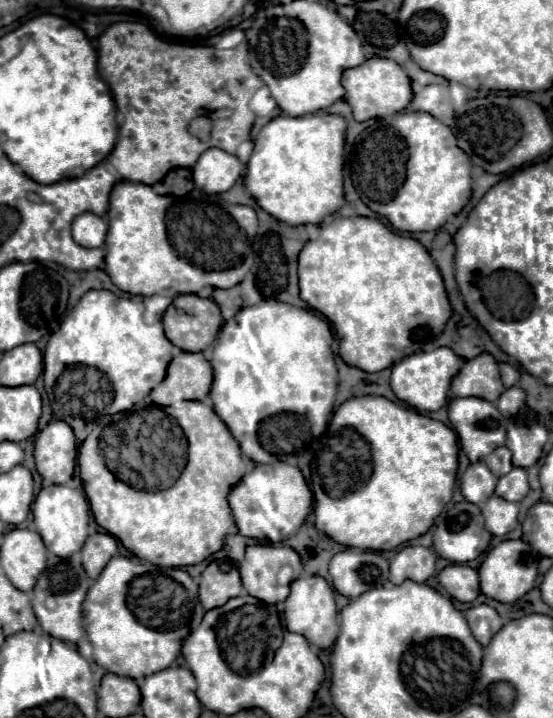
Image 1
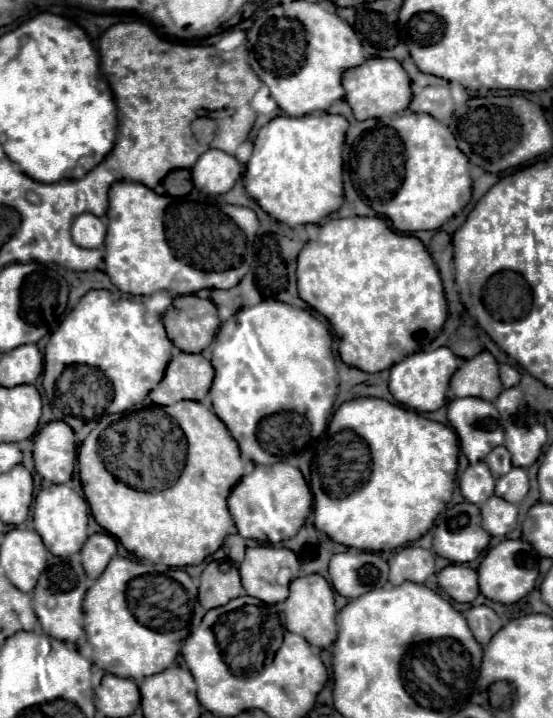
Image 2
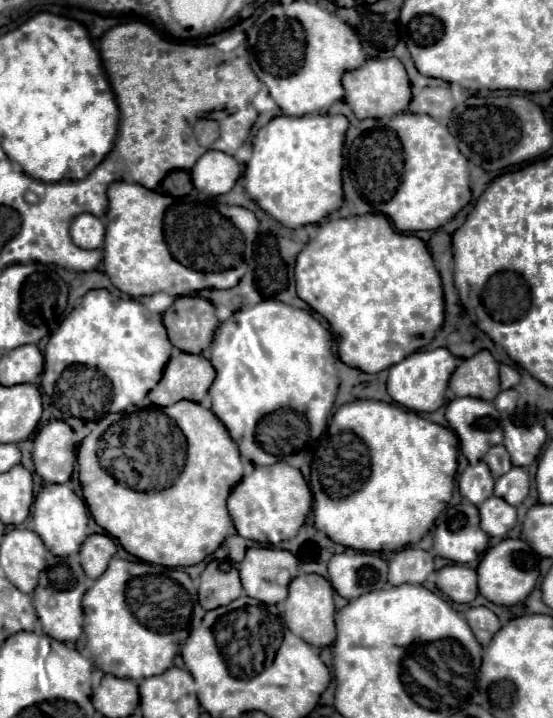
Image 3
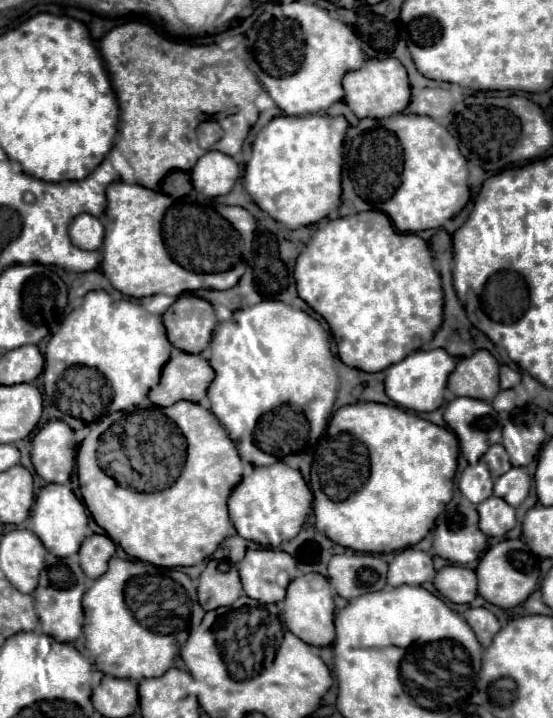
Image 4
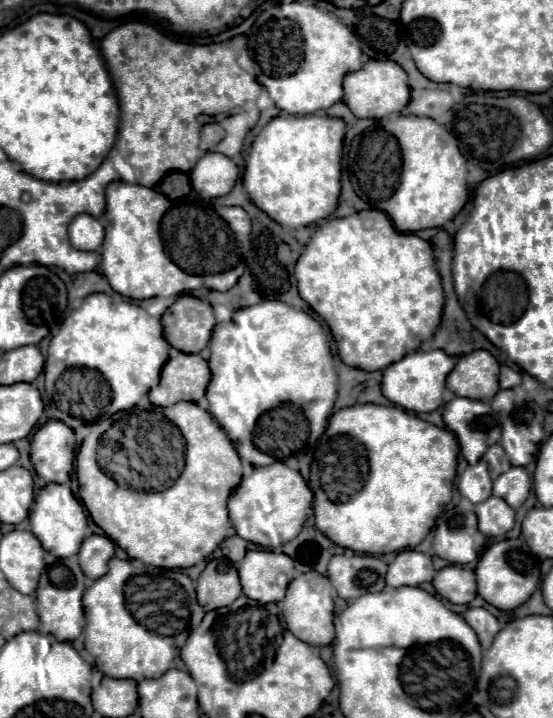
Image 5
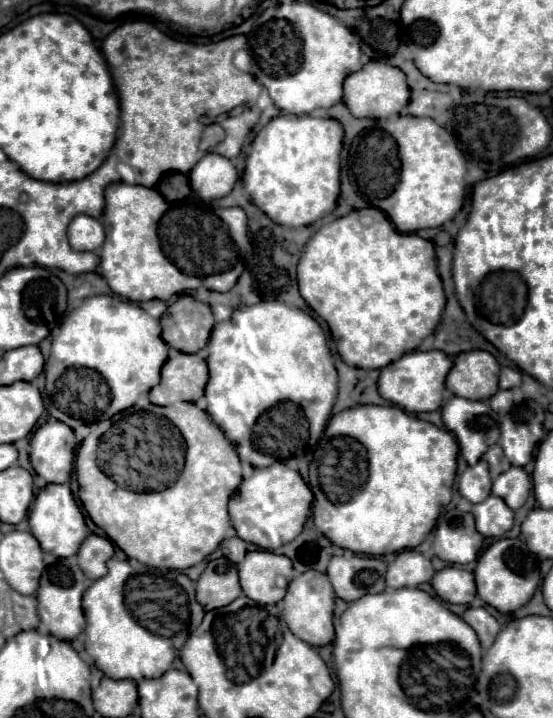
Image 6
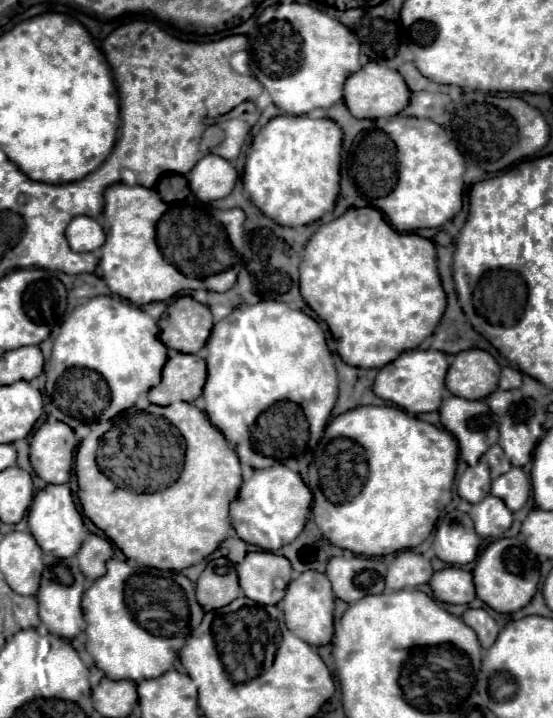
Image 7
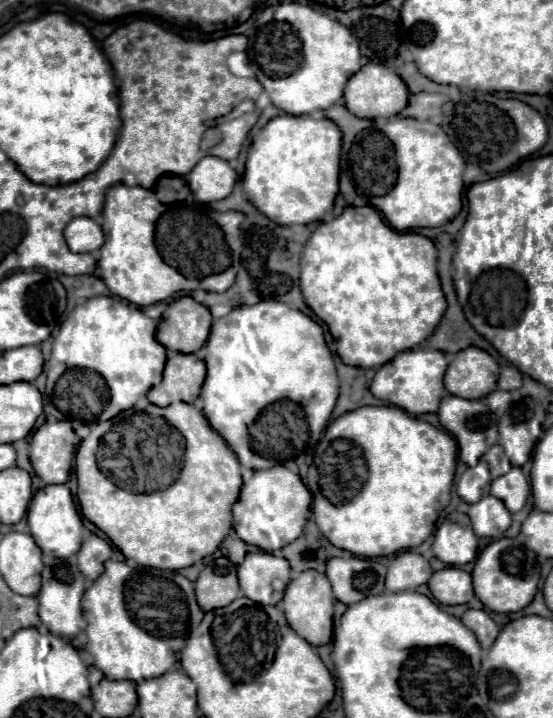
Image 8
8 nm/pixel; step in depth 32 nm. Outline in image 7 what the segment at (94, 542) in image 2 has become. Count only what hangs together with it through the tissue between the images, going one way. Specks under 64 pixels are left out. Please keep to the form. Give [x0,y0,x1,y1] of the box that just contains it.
[76,534,112,580]

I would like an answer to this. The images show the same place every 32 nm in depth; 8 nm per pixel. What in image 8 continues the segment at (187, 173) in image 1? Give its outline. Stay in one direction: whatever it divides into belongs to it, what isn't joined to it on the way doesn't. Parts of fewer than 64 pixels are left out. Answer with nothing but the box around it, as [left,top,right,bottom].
[154,174,190,204]

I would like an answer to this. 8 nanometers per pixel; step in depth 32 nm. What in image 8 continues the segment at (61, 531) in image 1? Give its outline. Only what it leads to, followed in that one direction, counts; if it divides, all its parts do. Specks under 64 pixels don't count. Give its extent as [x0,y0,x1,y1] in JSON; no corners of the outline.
[28,486,82,558]

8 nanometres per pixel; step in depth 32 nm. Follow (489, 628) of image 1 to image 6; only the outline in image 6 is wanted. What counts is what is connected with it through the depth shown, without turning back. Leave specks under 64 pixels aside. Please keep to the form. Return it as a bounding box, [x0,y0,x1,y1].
[462,608,500,650]

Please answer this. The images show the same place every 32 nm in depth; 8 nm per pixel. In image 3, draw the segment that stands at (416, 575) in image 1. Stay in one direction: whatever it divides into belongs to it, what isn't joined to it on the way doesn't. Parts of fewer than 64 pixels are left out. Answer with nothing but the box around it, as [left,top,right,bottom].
[388,548,434,586]

